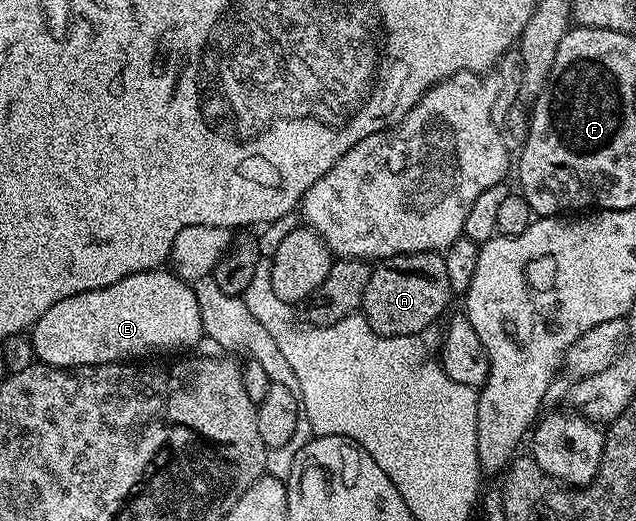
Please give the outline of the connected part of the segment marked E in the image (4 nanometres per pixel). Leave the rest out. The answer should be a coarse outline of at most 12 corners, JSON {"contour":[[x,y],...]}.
{"contour":[[165,268],[51,304],[38,363],[141,360],[202,341],[192,285]]}

